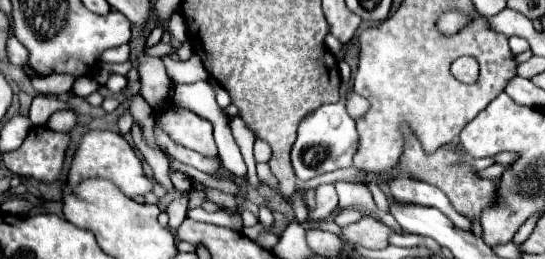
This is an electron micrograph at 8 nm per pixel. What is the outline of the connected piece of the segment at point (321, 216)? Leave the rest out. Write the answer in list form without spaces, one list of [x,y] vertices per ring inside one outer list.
[[[323,184],[317,188],[317,208],[309,212],[307,222],[327,220],[337,210],[337,190],[335,184]]]

